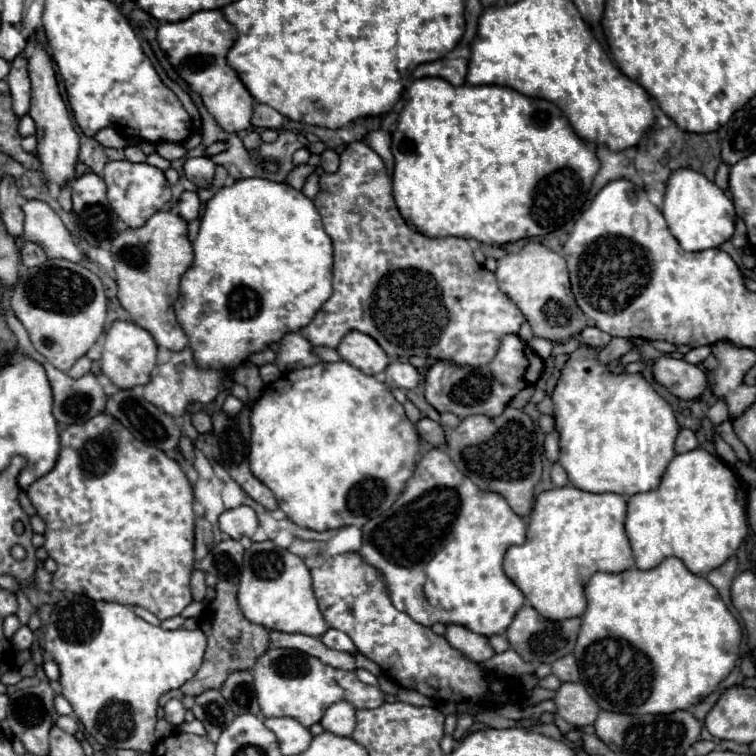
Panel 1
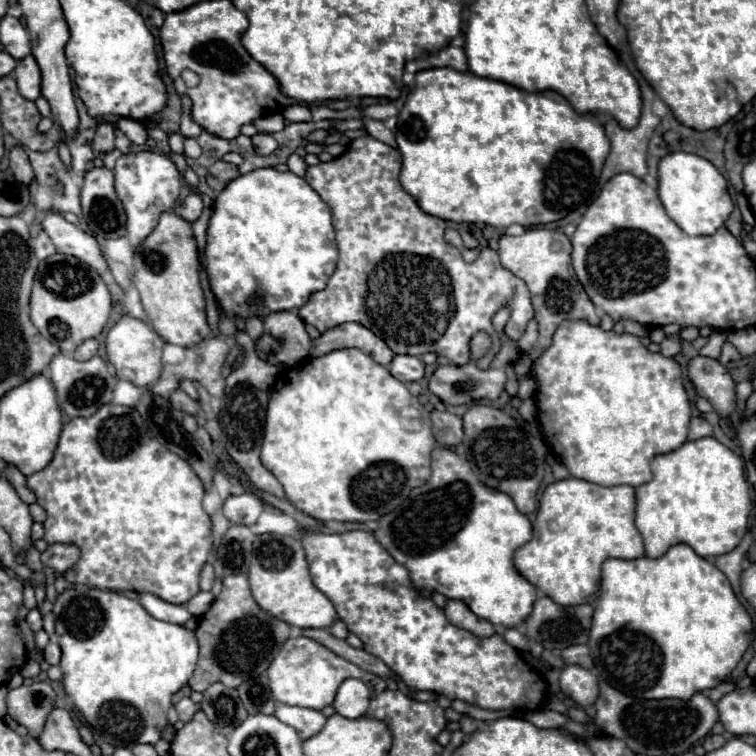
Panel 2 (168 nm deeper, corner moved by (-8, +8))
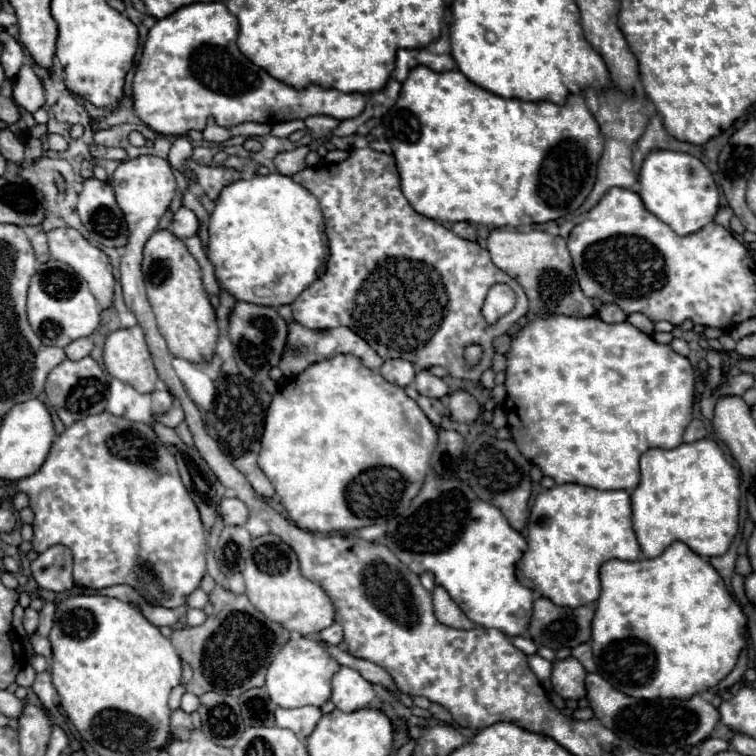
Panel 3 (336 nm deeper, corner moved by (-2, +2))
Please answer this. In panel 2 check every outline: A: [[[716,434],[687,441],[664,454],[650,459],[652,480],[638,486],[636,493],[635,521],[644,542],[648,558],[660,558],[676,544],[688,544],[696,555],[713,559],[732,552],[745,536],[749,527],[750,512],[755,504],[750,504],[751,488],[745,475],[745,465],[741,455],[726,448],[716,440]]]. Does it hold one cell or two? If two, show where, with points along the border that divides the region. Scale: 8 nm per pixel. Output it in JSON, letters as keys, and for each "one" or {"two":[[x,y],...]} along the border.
{"A":"one"}

